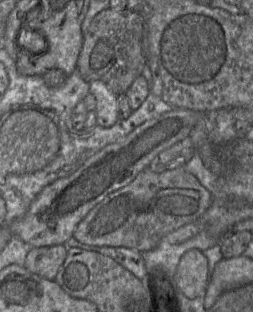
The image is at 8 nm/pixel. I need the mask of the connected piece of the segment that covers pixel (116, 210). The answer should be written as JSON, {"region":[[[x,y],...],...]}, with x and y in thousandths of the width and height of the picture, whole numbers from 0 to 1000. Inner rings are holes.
{"region":[[[581,535],[514,590],[431,622],[364,667],[296,731],[289,760],[340,785],[494,792],[577,808],[617,795],[660,750],[791,699],[834,654],[838,622],[727,535],[656,545],[640,554],[613,554]]]}

